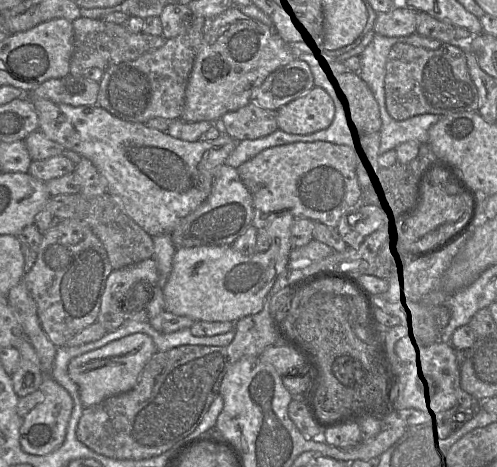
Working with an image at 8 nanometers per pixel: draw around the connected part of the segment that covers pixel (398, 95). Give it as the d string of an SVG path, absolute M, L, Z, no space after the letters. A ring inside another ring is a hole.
M403 42L395 44L388 56L385 78L386 109L397 121L423 114L448 115L458 112L478 112L478 90L470 76L464 47L442 44L438 49L428 50Z

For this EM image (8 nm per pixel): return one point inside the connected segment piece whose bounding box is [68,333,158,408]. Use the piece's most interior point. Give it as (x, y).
(115, 368)

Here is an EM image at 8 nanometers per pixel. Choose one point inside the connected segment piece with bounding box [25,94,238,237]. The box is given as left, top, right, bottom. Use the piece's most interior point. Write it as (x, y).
(158, 180)

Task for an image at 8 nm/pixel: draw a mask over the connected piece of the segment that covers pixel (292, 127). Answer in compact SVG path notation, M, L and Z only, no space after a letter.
M313 88L307 95L300 97L276 111L278 130L291 135L309 135L327 129L333 122L334 110L329 92Z

